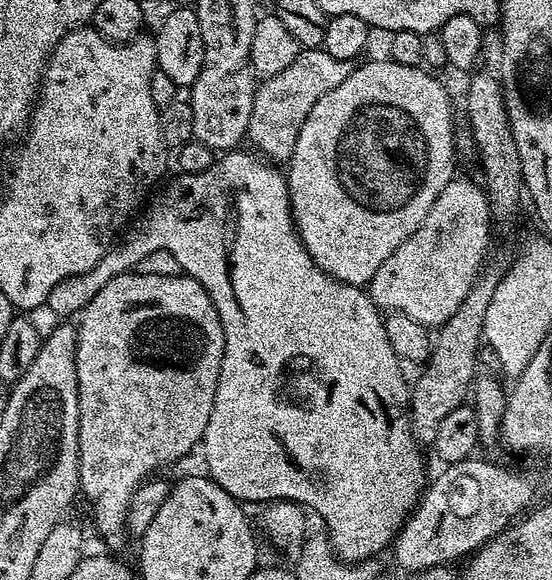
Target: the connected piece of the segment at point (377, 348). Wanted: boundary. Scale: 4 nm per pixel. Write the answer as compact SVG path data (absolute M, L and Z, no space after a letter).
M231 150L220 155L215 164L209 166L209 170L201 170L201 174L176 175L176 180L151 205L148 203L138 219L122 233L123 241L121 236L118 242L112 243L101 258L101 262L93 266L93 270L57 282L57 286L49 290L45 308L46 311L49 310L53 315L59 316L55 318L71 318L71 315L74 317L82 313L83 308L89 306L89 302L93 302L97 290L104 288L110 280L138 269L141 258L153 254L153 250L169 250L169 254L177 258L180 273L193 277L197 282L201 282L201 286L205 286L209 298L213 298L213 306L217 306L217 314L221 318L225 334L225 350L221 358L217 394L213 398L213 410L209 410L209 426L205 426L205 434L201 441L201 453L203 452L203 460L207 463L206 475L216 480L234 500L240 502L246 501L247 495L267 496L266 498L293 500L296 504L303 505L304 509L312 513L315 511L327 523L325 525L327 538L341 559L348 562L371 560L378 552L383 552L386 548L388 551L392 547L404 520L415 511L415 506L419 503L425 488L423 456L419 453L421 445L415 439L415 432L411 428L409 380L403 377L404 365L393 350L393 346L389 346L389 334L385 334L383 325L384 317L371 301L370 295L362 287L342 284L341 281L328 276L326 272L322 272L313 262L309 250L305 250L299 233L295 230L295 220L291 216L291 199L286 175L280 169L278 172L275 169L278 167L272 166L254 151L243 151Z

